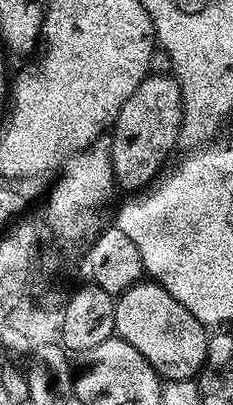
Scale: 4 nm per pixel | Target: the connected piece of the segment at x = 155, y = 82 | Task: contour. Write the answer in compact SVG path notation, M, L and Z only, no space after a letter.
M149 74L138 86L138 90L126 98L110 129L112 169L117 185L123 191L125 188L125 193L135 194L145 189L161 175L162 169L177 151L183 121L184 99L175 75Z

